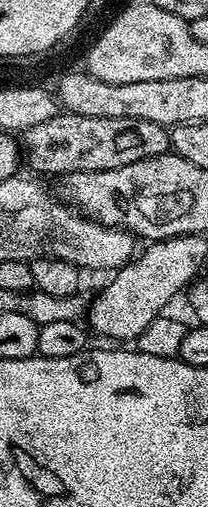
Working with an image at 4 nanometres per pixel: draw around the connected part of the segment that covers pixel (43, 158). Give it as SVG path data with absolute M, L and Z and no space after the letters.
M60 111L52 119L21 134L24 161L38 173L87 173L108 171L128 163L155 157L170 149L167 126L148 123L148 119L92 119Z

